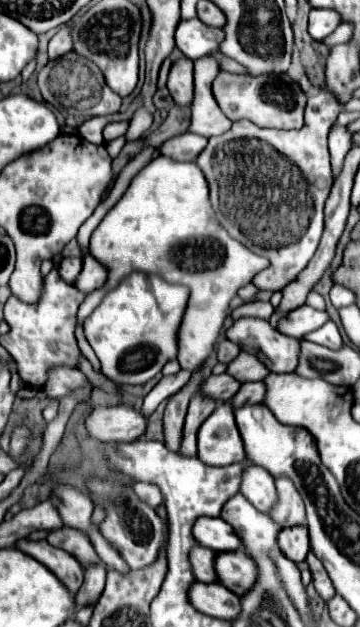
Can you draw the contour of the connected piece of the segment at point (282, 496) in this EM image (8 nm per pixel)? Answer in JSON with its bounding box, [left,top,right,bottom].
[269,477,305,527]

